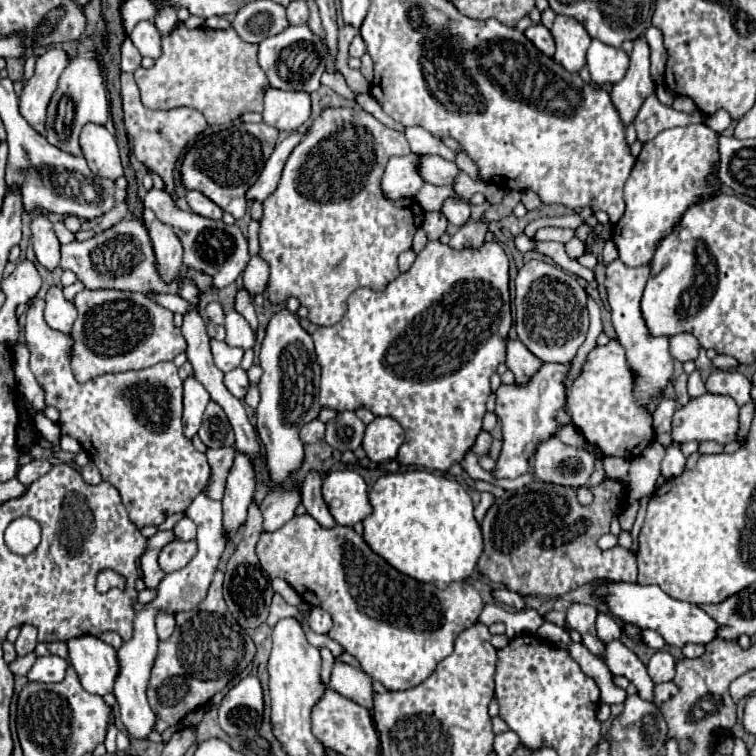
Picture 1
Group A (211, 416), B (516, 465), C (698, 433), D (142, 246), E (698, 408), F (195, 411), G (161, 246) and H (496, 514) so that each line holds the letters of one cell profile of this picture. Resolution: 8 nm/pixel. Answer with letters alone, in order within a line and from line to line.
A
B
C E
D
F
G
H

